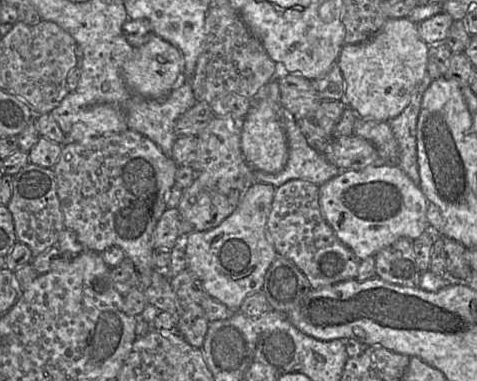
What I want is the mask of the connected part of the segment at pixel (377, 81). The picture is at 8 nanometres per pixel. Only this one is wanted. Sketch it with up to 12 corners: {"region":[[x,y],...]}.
{"region":[[409,18],[344,45],[344,99],[390,121],[427,73],[429,45]]}

